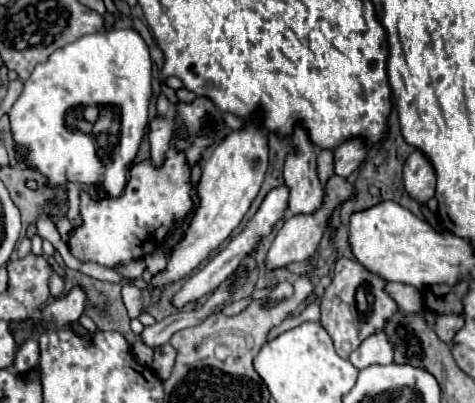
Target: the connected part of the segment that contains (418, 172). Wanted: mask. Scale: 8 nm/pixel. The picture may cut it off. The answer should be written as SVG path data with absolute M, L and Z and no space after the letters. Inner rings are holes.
M415 150L403 166L403 184L411 200L427 204L435 194L435 172L429 160Z

